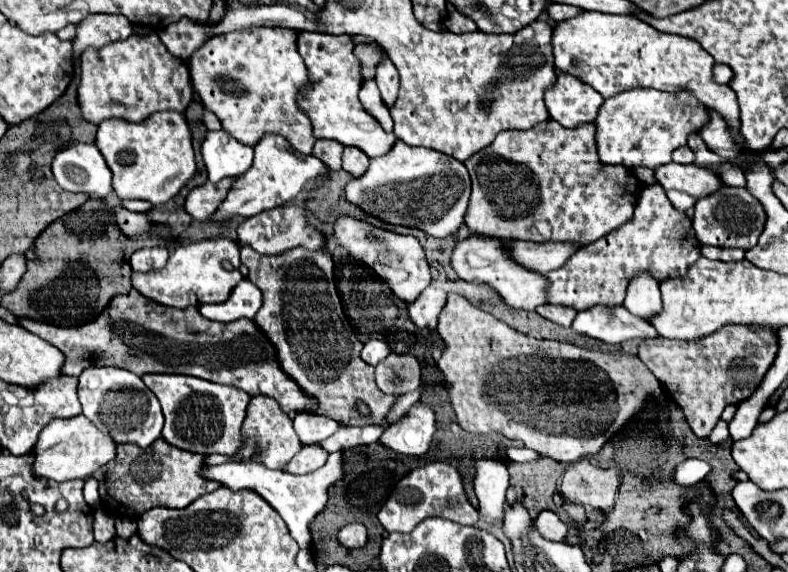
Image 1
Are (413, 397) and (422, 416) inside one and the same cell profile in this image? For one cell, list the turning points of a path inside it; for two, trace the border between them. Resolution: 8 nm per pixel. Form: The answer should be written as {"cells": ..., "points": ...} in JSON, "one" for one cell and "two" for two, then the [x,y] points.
{"cells":"two","points":[[387,425],[392,425],[393,423],[396,423],[400,418],[408,414],[412,406],[415,403],[417,403],[417,401],[420,401]]}

